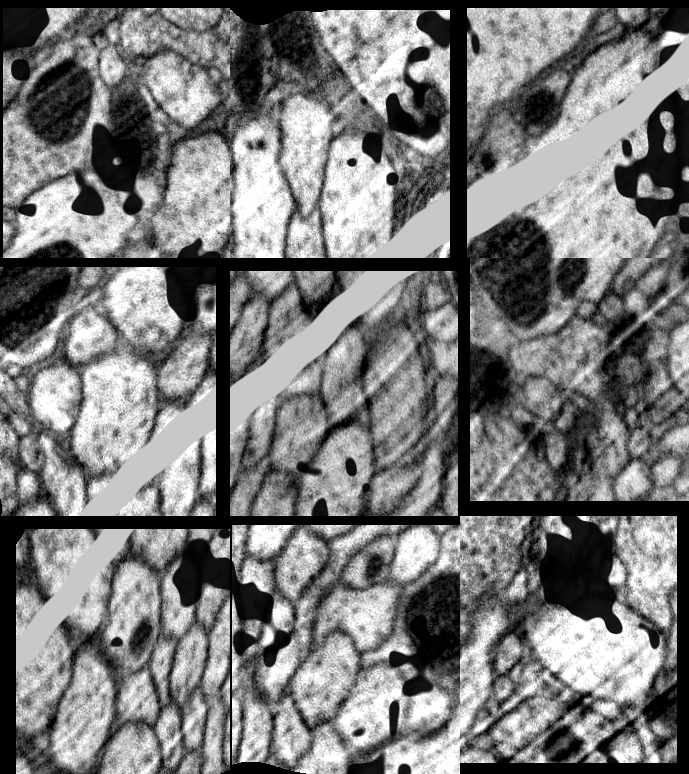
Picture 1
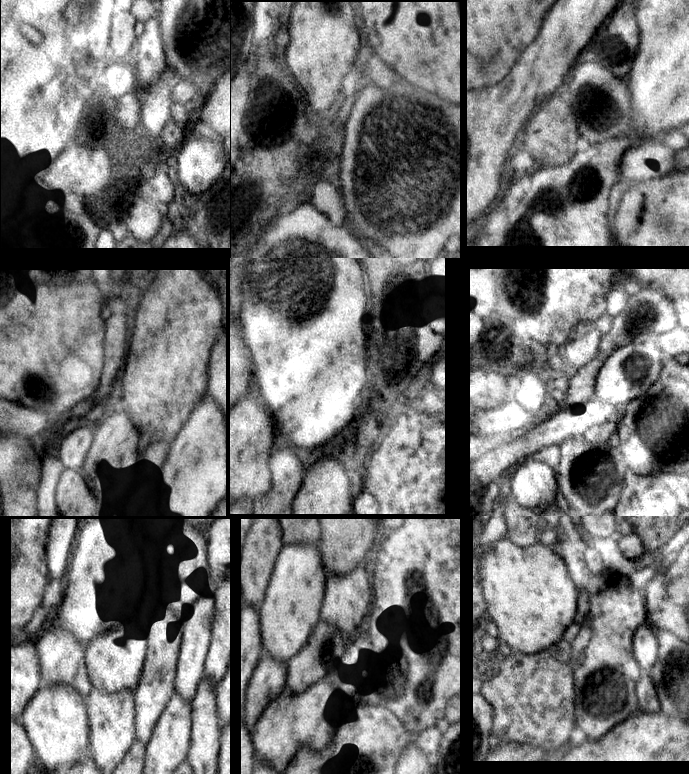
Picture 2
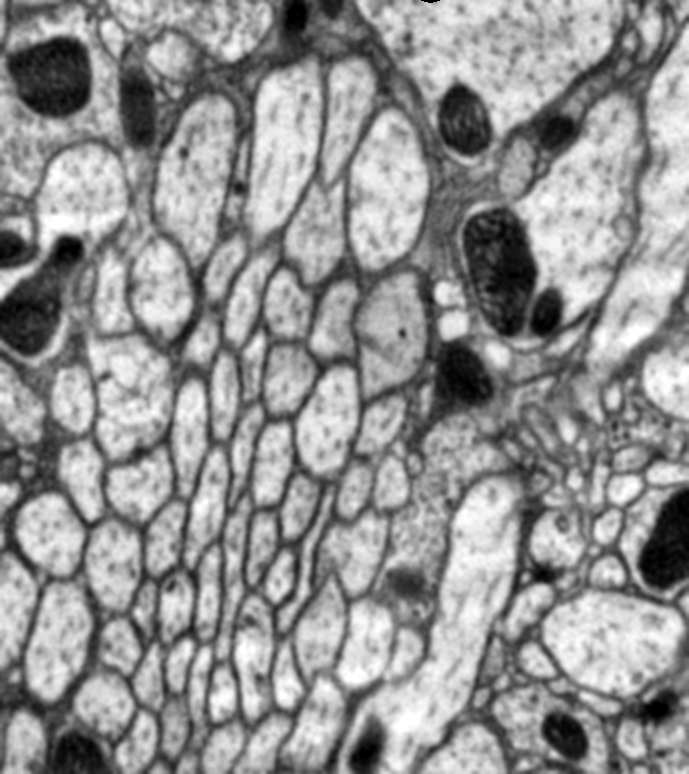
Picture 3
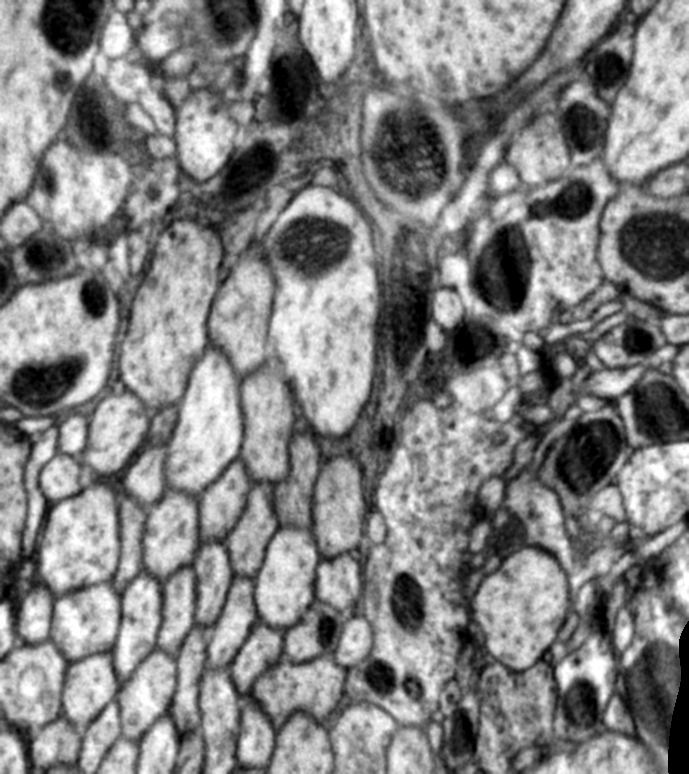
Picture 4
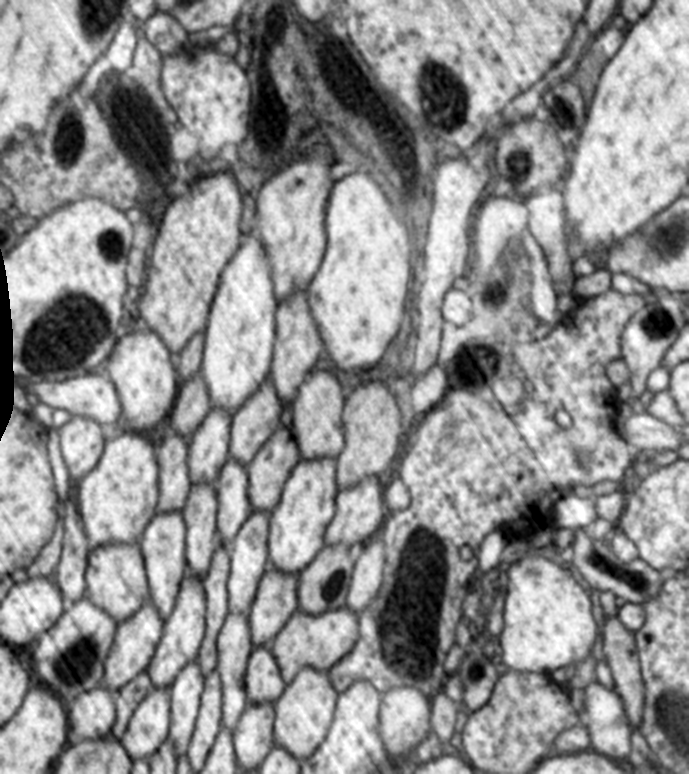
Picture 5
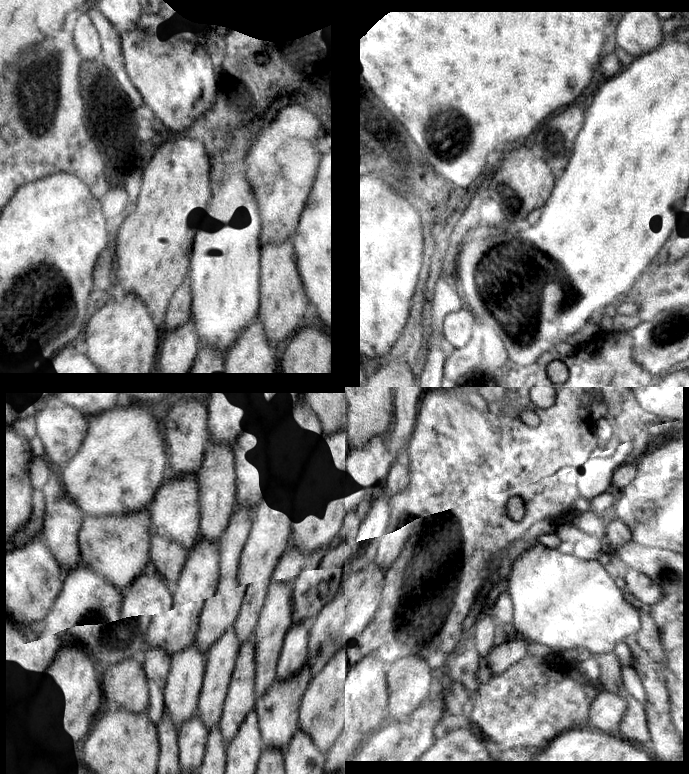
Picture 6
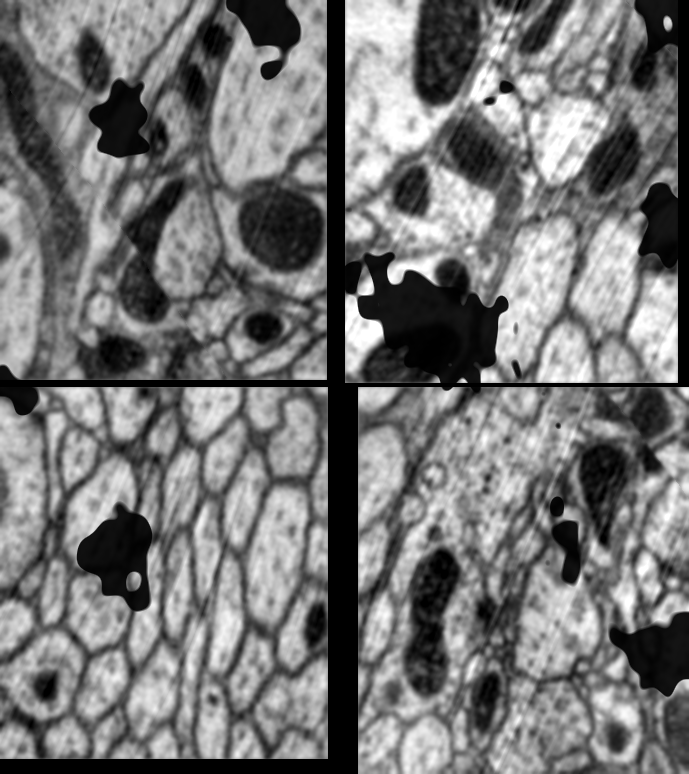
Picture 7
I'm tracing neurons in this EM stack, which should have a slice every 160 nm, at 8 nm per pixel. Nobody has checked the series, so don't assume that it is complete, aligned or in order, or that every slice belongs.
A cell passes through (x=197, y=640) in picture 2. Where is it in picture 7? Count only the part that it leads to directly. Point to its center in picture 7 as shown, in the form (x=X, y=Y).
(x=179, y=587)

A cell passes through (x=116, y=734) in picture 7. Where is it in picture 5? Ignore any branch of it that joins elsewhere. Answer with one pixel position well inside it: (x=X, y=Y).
(x=127, y=700)

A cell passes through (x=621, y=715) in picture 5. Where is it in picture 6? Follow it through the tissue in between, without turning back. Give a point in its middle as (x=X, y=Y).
(x=634, y=725)

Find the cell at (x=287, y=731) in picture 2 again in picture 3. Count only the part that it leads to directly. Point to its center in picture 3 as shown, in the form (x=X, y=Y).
(x=355, y=552)

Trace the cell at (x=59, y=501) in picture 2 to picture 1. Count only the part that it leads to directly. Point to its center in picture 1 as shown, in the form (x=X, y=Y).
(x=55, y=395)

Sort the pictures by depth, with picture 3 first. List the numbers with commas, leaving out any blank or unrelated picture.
3, 1, 6, 5, 7, 4, 2

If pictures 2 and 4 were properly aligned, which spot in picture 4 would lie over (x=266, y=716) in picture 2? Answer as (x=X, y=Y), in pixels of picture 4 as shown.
(x=256, y=701)

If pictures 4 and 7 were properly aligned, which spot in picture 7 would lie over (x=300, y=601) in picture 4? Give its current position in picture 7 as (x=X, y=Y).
(x=285, y=619)

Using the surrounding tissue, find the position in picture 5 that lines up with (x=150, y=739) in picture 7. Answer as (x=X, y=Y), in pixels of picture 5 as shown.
(x=166, y=716)

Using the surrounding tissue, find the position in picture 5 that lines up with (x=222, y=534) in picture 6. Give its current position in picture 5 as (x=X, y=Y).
(x=216, y=528)

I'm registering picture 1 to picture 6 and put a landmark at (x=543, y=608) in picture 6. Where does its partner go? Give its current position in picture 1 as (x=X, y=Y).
(x=546, y=641)

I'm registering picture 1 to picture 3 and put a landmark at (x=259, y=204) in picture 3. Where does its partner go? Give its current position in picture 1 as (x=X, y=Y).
(x=254, y=200)

